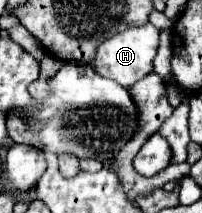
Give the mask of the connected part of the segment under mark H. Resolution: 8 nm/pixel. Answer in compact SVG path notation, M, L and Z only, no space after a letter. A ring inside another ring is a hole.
M146 23L142 27L130 27L98 45L98 53L92 67L100 77L114 79L124 87L132 87L136 81L140 81L154 69L154 57L158 53L158 45L160 45L160 29L156 29L152 23Z

